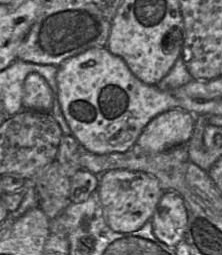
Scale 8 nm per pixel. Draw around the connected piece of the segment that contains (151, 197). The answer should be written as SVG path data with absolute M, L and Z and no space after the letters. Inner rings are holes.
M113 169L100 175L98 193L109 227L116 232L128 233L139 230L151 220L164 191L158 180L146 172Z

